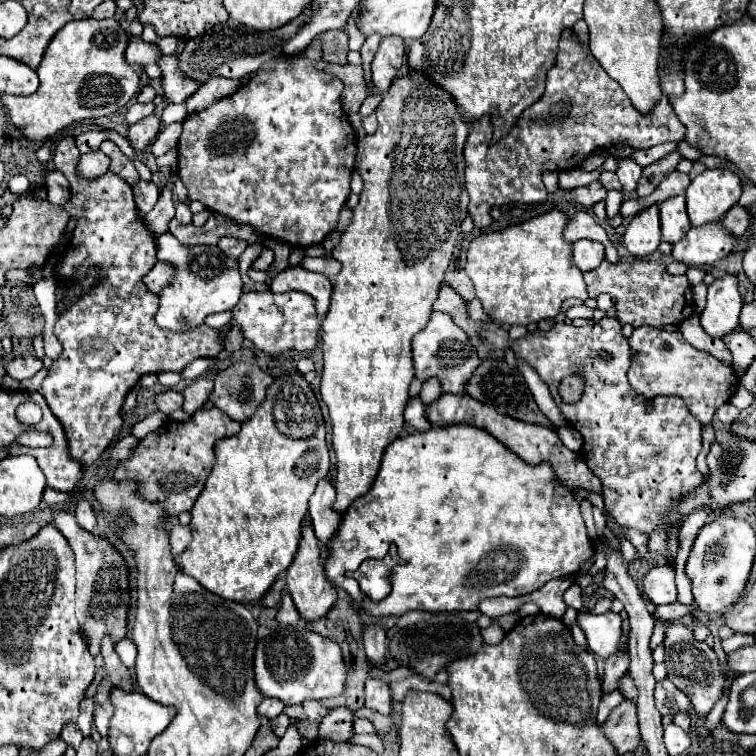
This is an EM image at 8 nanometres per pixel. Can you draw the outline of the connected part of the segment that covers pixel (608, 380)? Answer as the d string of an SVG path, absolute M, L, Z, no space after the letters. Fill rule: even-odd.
M604 316L594 326L582 328L566 322L556 322L548 332L528 332L524 338L512 342L512 350L538 372L538 376L548 384L554 402L558 404L566 420L582 434L584 446L580 454L584 456L588 468L602 480L604 506L620 526L640 532L652 530L652 526L660 522L660 514L672 510L672 506L684 498L684 492L694 490L694 486L702 482L702 474L696 470L696 458L702 450L702 424L688 412L688 406L680 396L656 396L652 402L648 402L630 386L626 372L630 368L632 352L628 340L622 336L622 326L614 316ZM604 354L608 354L610 358L606 360ZM564 376L582 376L584 394L580 402L566 404L560 398L558 384ZM648 404L652 404L652 410L646 408Z

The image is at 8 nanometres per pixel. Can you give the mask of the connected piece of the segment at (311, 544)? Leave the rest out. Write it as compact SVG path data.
M312 524L302 526L302 538L300 538L296 556L294 556L292 564L288 566L286 582L288 582L288 590L290 590L292 598L294 598L296 608L300 610L302 618L308 620L308 622L314 622L314 620L322 618L336 602L336 590L334 590L334 586L328 584L328 580L324 576L324 566L322 566L322 560L320 560L320 546L316 542Z

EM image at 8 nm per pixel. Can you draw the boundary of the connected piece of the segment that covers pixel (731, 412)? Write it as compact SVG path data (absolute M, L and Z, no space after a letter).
M726 402L724 406L720 406L718 412L716 412L716 416L718 416L724 424L734 424L734 422L738 420L738 414L740 414L740 410L738 410L734 404L730 404L730 402Z

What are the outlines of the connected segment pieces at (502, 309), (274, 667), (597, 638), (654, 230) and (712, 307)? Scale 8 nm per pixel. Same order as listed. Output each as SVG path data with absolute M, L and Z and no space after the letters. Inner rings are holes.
M554 208L550 212L544 212L540 216L534 216L514 226L508 226L504 230L480 234L470 242L466 274L474 282L476 296L480 298L484 312L492 316L494 322L500 322L506 326L514 326L514 324L526 326L530 322L540 322L544 318L556 318L566 298L578 298L578 300L588 298L582 272L572 260L572 242L564 240L564 228L568 222L570 218L560 208Z
M284 626L258 640L254 652L254 680L264 696L278 698L286 704L302 704L304 700L322 700L342 694L346 684L346 666L340 646L330 638L310 630Z
M584 612L584 616L578 616L578 624L582 626L588 650L600 656L602 660L608 660L616 652L620 652L620 636L622 636L622 618L616 612L608 612L606 616L592 616L590 612Z
M650 206L636 214L624 232L624 244L630 250L630 254L642 258L652 254L658 244L662 242L660 238L660 214L658 206Z
M722 276L708 288L708 304L700 314L704 332L712 338L722 338L738 330L738 316L742 298L738 292L736 276Z

